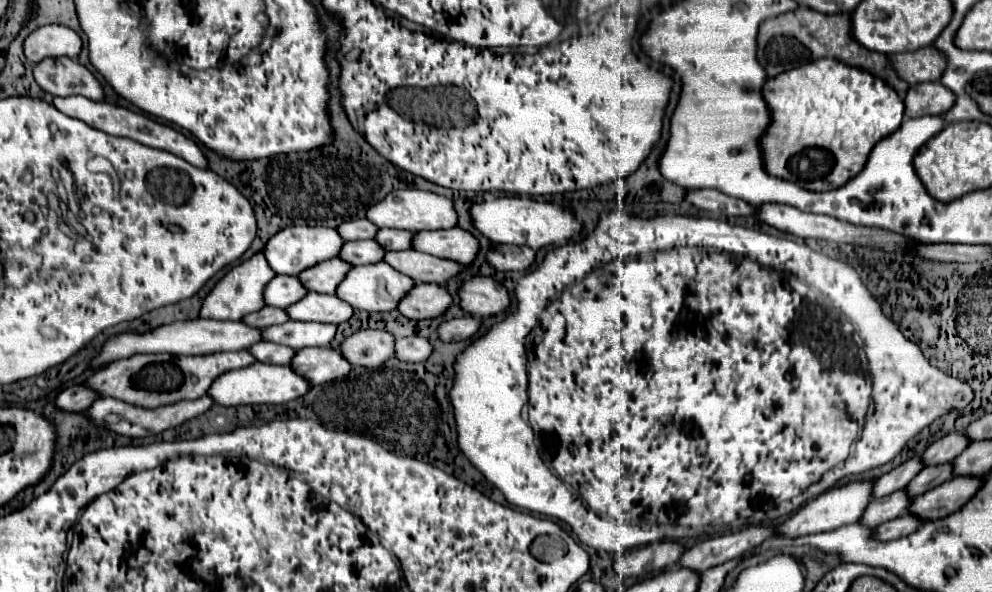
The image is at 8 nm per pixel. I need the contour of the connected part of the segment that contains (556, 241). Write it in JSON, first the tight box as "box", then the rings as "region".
{"box":[468,197,578,249],"region":[[[498,197],[492,201],[476,203],[468,209],[472,227],[488,237],[492,243],[510,243],[510,245],[526,245],[532,249],[540,249],[546,245],[560,245],[578,233],[578,219],[564,207],[554,203],[538,203],[534,199],[522,197]]]}

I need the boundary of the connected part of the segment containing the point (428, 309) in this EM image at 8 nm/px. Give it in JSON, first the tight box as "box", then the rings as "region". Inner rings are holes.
{"box":[398,283,452,319],"region":[[[416,283],[398,303],[398,311],[408,319],[432,319],[442,315],[452,303],[452,297],[440,285]]]}

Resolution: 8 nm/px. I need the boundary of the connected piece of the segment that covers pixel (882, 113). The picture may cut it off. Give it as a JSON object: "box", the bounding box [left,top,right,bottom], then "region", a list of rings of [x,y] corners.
{"box":[760,59,904,191],"region":[[[818,59],[768,79],[762,97],[770,109],[770,125],[760,137],[764,169],[808,191],[838,189],[856,177],[872,147],[894,133],[904,115],[904,103],[890,85],[832,59]]]}

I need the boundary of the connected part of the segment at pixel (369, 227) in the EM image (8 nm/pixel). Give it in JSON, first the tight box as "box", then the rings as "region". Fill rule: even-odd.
{"box":[338,219,376,241],"region":[[[356,219],[342,223],[338,227],[338,233],[344,241],[360,241],[360,239],[372,239],[376,235],[376,225],[372,225],[368,219]]]}

